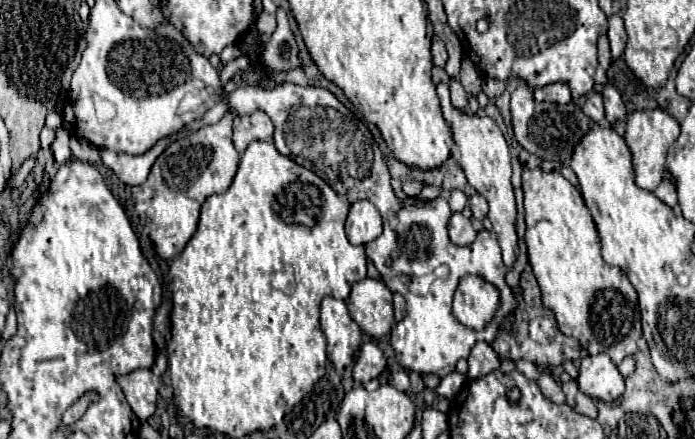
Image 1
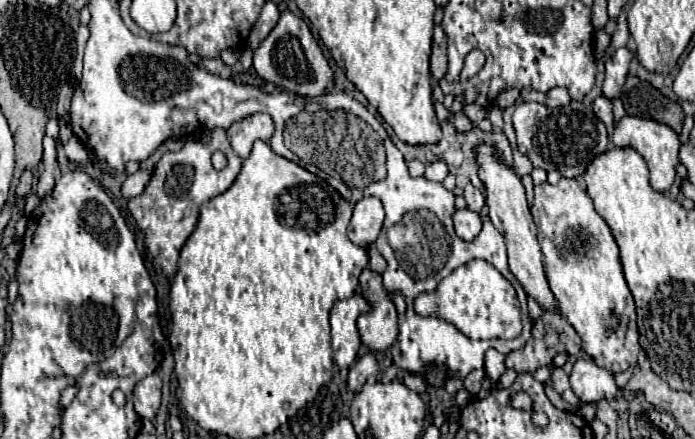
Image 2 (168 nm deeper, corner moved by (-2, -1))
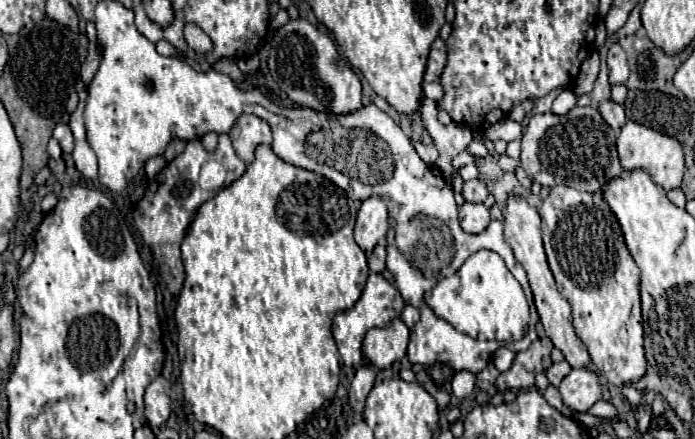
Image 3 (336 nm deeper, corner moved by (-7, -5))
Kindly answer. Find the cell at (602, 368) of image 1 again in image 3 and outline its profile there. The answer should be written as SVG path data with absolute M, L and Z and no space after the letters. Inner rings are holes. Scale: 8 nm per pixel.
M572 369L568 377L560 383L558 391L568 407L578 413L588 411L598 399L602 399L602 385L592 369Z

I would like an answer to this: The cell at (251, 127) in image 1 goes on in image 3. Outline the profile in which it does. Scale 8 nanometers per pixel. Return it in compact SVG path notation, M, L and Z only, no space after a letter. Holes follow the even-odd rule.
M242 115L230 129L230 139L236 155L250 165L254 161L254 151L260 143L272 143L270 125L256 115Z

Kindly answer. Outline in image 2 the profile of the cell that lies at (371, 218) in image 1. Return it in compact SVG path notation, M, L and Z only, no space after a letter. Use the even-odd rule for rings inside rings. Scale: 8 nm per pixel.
M363 197L361 201L357 201L357 205L353 209L347 237L355 245L367 249L377 239L383 219L385 219L385 213L383 213L381 201L377 197Z

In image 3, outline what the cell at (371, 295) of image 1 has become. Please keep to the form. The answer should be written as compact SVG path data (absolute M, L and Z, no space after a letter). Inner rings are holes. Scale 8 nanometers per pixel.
M396 317L386 327L370 329L366 333L364 355L378 369L390 367L394 361L406 355L408 339L410 339L410 329L404 325L400 317Z

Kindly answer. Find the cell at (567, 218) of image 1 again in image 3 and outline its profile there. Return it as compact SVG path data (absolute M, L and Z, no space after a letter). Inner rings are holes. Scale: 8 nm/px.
M556 185L550 195L542 201L538 209L542 217L542 239L550 269L554 273L558 291L572 307L574 331L588 347L592 363L598 373L612 385L620 387L624 383L634 383L646 373L646 357L644 357L644 331L642 331L642 315L640 315L640 269L634 263L628 247L624 243L620 225L606 205L606 201L598 193L582 193L578 189Z

